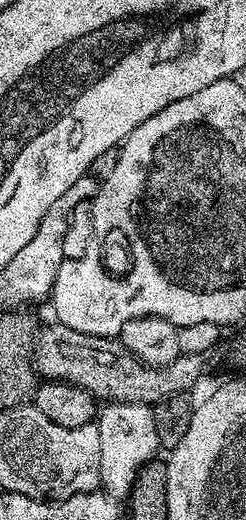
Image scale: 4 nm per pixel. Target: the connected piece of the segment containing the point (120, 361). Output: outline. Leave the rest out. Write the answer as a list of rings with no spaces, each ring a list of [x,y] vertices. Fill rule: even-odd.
[[[59,322],[39,337],[34,348],[34,367],[44,380],[65,380],[85,388],[104,402],[125,400],[153,406],[169,396],[191,393],[191,388],[204,376],[205,354],[181,352],[174,362],[162,366],[143,364],[125,344],[110,336],[82,334]]]

